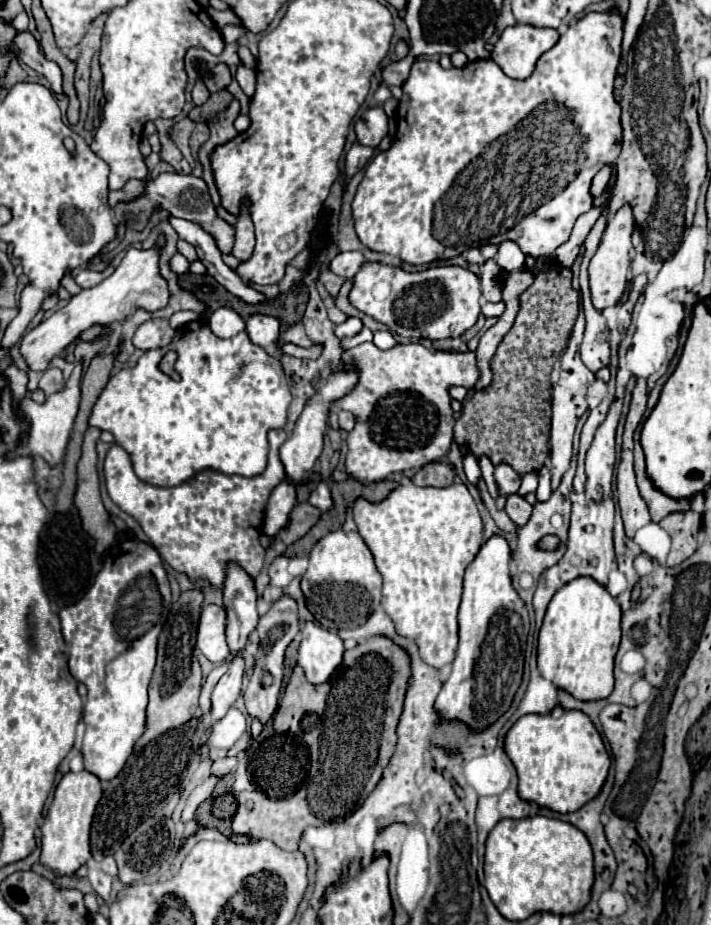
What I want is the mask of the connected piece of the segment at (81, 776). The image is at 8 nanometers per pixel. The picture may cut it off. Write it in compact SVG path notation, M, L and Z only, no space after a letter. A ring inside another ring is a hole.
M88 771L66 773L56 787L54 801L44 817L40 863L48 867L56 877L74 875L90 859L90 825L94 809L102 797L102 787L98 777Z

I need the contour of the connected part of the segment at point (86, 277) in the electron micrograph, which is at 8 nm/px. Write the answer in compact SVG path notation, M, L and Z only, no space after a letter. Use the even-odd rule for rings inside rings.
M106 267L104 271L92 271L92 269L82 269L78 275L76 275L76 285L80 287L80 289L90 289L90 287L94 287L94 285L98 285L104 277L108 277L112 273L112 267Z

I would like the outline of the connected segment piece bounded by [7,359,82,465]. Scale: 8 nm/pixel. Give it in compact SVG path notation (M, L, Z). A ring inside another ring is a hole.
M82 359L76 361L74 371L70 375L70 379L66 381L62 391L52 393L50 397L46 397L46 401L42 405L38 405L32 399L24 399L20 405L20 413L30 421L30 435L28 435L28 443L24 447L17 447L14 451L7 454L8 459L21 457L24 455L40 455L44 457L48 463L58 463L64 457L66 451L66 443L68 437L72 433L72 425L78 413L78 403L80 403L80 377L82 377Z

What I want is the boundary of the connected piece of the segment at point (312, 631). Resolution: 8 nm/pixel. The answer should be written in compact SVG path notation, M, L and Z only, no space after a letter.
M306 623L302 629L302 641L298 649L298 665L310 683L326 683L334 669L342 663L344 645L342 639L314 623Z

